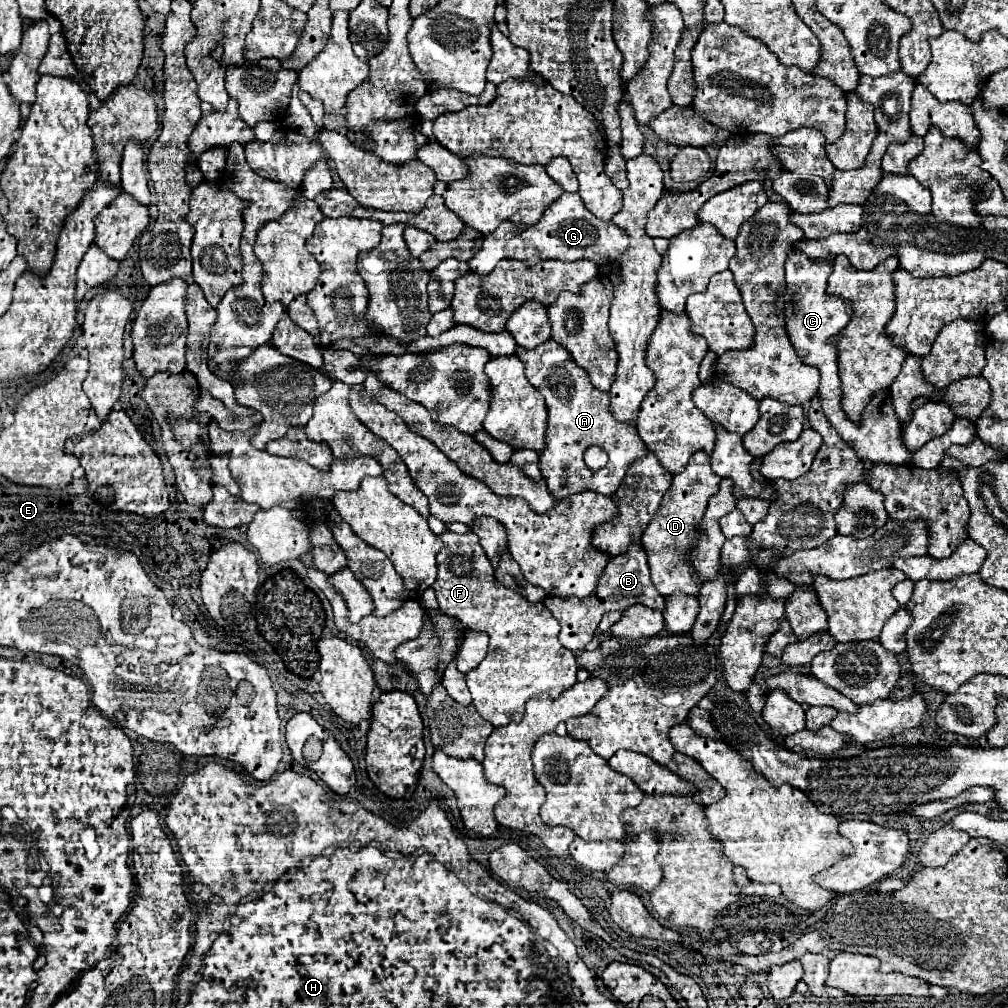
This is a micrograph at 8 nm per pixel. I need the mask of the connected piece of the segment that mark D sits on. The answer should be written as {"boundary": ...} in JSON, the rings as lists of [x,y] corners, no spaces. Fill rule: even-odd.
{"boundary":[[[698,451],[690,457],[690,463],[674,475],[670,489],[666,491],[656,515],[642,533],[642,545],[648,555],[652,583],[662,597],[668,597],[676,591],[686,595],[698,595],[702,581],[696,581],[698,571],[690,563],[690,551],[698,541],[698,523],[704,517],[708,499],[718,493],[722,477],[718,477],[710,467],[710,457],[706,451]]]}

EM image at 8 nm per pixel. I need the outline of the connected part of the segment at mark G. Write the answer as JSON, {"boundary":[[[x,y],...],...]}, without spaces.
{"boundary":[[[564,193],[556,203],[546,209],[546,215],[536,225],[528,225],[526,229],[516,229],[512,221],[502,221],[500,227],[484,237],[484,245],[474,255],[468,265],[472,271],[488,275],[500,259],[520,259],[528,267],[544,261],[544,259],[560,259],[560,261],[578,261],[590,259],[598,267],[612,265],[616,259],[626,253],[628,235],[612,221],[602,221],[594,217],[582,203],[578,193]]]}

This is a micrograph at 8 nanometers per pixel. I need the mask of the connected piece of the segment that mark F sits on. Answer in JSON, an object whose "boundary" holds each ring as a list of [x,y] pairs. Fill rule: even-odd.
{"boundary":[[[472,533],[440,535],[444,541],[438,553],[438,577],[434,581],[434,591],[442,613],[460,619],[466,629],[484,631],[490,637],[488,655],[470,673],[466,673],[466,683],[472,693],[472,705],[494,727],[508,725],[512,721],[522,721],[526,703],[544,693],[558,699],[576,683],[578,661],[570,649],[558,643],[560,623],[544,603],[530,603],[526,597],[504,587],[496,577],[494,569]]]}

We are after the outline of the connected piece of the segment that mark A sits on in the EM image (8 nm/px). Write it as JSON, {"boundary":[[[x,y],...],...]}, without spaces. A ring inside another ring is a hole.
{"boundary":[[[548,339],[546,343],[534,349],[524,349],[516,345],[516,355],[526,365],[526,379],[546,399],[550,417],[546,449],[540,453],[540,469],[550,491],[554,491],[558,499],[566,499],[568,495],[582,491],[612,495],[624,481],[628,467],[648,453],[648,447],[642,443],[636,427],[632,423],[616,421],[610,411],[610,395],[606,391],[596,389],[590,383],[586,371],[570,357],[566,349],[554,343],[554,339]],[[592,445],[598,445],[608,453],[610,461],[604,469],[592,471],[586,467],[584,451]]]}

